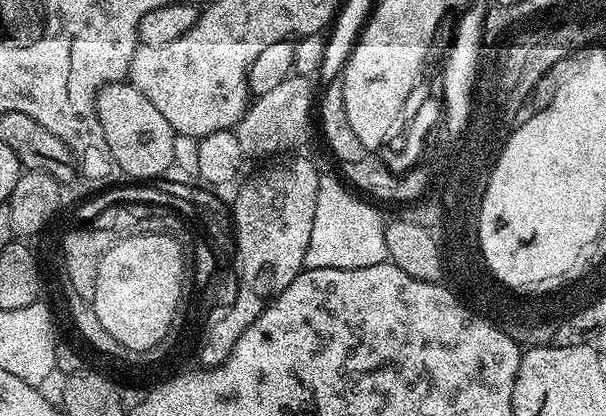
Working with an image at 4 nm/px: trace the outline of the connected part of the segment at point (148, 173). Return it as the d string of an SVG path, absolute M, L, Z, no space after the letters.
M118 82L103 86L97 92L97 117L103 126L103 138L115 154L122 173L137 182L153 182L156 176L174 167L175 133L171 122L155 110L155 106L134 84Z

